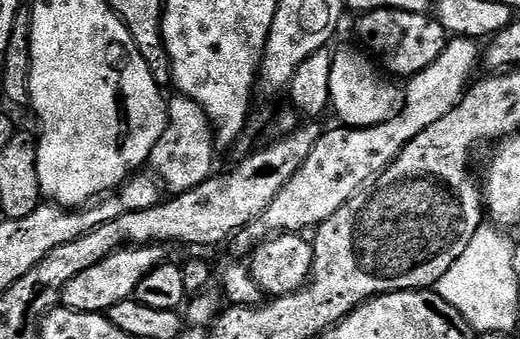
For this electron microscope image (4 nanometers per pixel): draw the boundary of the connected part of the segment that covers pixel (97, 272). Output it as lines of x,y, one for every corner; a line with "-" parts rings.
160,244
151,246
130,246
123,250
116,250
106,260
94,264
94,268
86,268
70,284
64,286
64,291
60,293
61,303
67,310
77,310
87,314
104,314
114,304
122,300
133,297
142,280
142,276
149,274
156,266
165,265
164,258
165,247

